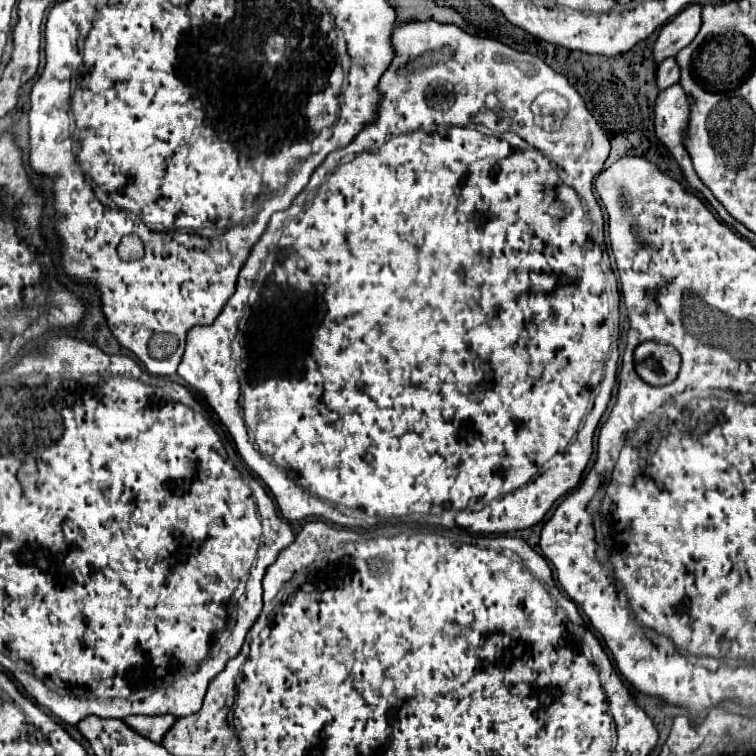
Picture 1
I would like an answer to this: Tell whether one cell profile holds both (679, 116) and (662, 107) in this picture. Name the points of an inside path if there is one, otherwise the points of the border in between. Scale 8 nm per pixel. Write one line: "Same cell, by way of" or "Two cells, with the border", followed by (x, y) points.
Same cell, by way of (670, 108)

